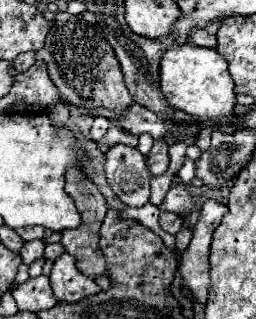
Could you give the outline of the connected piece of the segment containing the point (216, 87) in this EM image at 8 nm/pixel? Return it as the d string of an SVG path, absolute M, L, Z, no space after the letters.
M190 43L168 47L160 61L160 89L172 107L200 119L230 117L234 113L234 81L228 73L226 59L216 49L194 47Z

